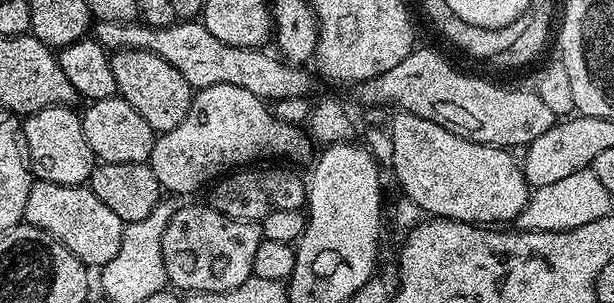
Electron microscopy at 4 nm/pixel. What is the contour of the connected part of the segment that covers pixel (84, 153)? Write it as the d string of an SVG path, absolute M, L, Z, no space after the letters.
M52 106L28 115L21 122L23 149L30 175L36 181L68 186L84 186L93 175L95 159L83 136L81 114L73 106Z

